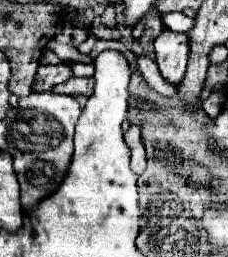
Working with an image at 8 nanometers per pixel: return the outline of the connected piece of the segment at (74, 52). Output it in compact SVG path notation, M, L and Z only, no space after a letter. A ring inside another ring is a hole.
M50 41L50 43L48 43L48 49L52 49L62 61L74 61L74 63L92 63L92 61L94 61L92 55L80 53L76 47L62 45L62 43L56 43L56 41Z

